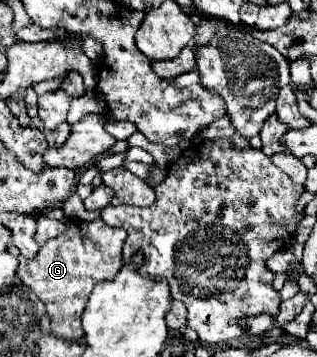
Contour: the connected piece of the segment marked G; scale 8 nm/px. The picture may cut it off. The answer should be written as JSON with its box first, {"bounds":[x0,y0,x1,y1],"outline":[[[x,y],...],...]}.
{"bounds":[17,207,127,341],"outline":[[[55,207],[39,215],[63,221],[65,231],[59,237],[49,239],[41,247],[35,259],[19,257],[17,277],[21,279],[25,287],[29,287],[45,303],[45,311],[51,319],[51,333],[65,341],[81,341],[85,335],[81,327],[81,313],[87,305],[87,299],[93,287],[99,281],[113,279],[123,267],[121,249],[123,249],[127,231],[105,225],[101,217],[95,221],[69,219],[65,217],[61,207]]]}

